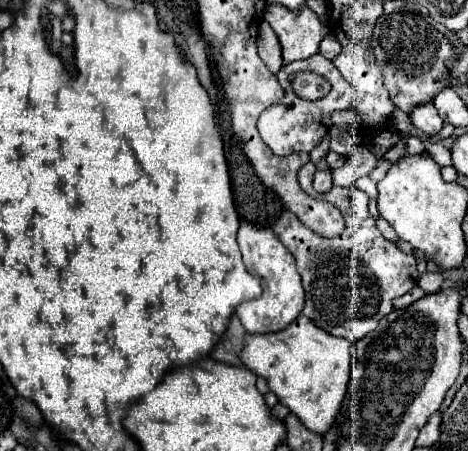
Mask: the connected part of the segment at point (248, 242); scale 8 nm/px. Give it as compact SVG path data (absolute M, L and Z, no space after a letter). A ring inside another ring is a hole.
M242 223L238 229L238 245L244 257L246 269L260 277L262 281L262 297L246 301L238 305L238 317L244 325L244 329L250 335L264 335L264 333L278 333L286 329L304 309L304 287L300 273L296 269L294 255L278 241L278 237L272 233L272 229L256 227L252 223Z

